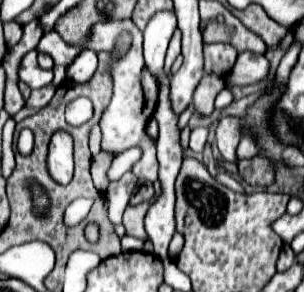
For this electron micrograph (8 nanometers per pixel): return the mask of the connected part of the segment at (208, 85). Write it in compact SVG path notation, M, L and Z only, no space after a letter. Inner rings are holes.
M205 74L201 78L201 82L197 84L197 88L193 92L193 102L191 102L193 108L195 108L195 114L199 114L199 118L211 116L211 112L215 110L213 100L223 86L225 86L223 78L217 76L217 74Z

